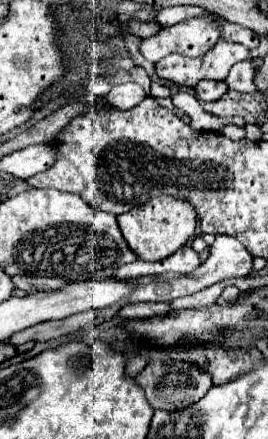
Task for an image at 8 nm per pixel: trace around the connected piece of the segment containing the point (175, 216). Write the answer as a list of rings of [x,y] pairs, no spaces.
[[[160,195],[118,217],[118,225],[126,243],[142,261],[162,261],[190,243],[196,229],[196,217],[196,209],[188,201]]]

